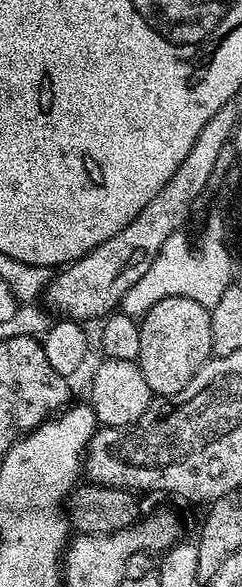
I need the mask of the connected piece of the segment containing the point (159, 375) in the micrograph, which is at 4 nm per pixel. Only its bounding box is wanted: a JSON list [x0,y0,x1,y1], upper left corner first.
[137,299,212,398]

